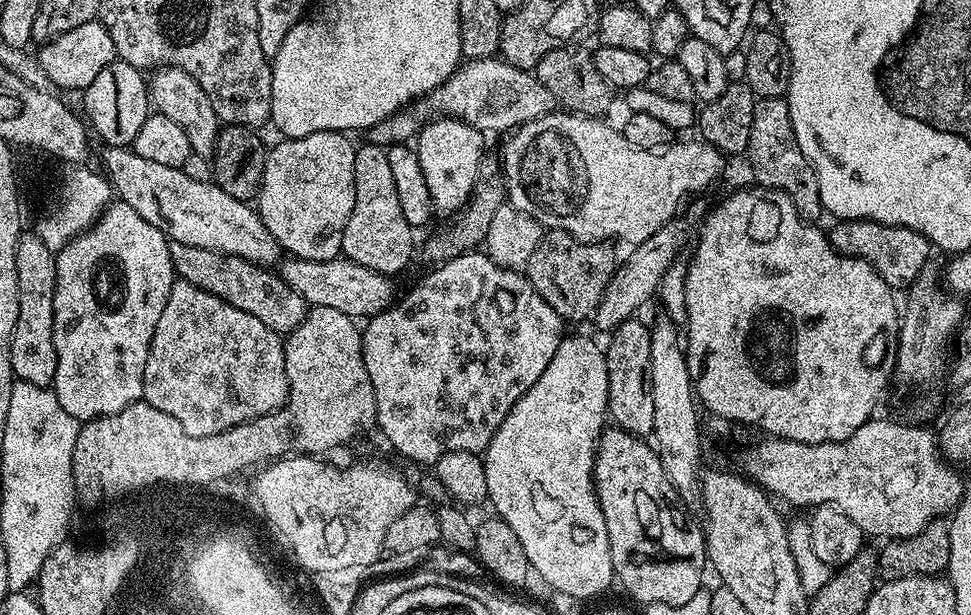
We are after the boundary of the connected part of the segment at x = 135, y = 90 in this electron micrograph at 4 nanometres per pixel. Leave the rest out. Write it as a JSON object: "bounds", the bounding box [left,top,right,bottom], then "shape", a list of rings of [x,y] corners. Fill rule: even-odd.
{"bounds":[82,58,150,148],"shape":[[[119,58],[108,64],[106,70],[98,73],[98,78],[94,78],[94,82],[83,89],[82,96],[85,112],[83,115],[91,131],[95,135],[97,132],[105,140],[103,143],[113,148],[129,147],[138,130],[142,130],[142,122],[146,122],[150,114],[150,84],[145,73]]]}

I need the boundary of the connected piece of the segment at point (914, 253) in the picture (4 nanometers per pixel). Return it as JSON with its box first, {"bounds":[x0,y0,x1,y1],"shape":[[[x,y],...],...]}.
{"bounds":[827,220,929,290],"shape":[[[842,220],[833,223],[833,225],[832,232],[830,228],[827,233],[827,238],[832,243],[832,247],[841,255],[857,256],[860,260],[865,260],[865,262],[874,266],[874,270],[878,270],[878,274],[894,290],[900,290],[900,288],[904,288],[903,290],[911,289],[912,283],[918,279],[929,263],[929,242],[921,232],[915,232],[912,228],[898,226],[897,224],[879,224],[873,220]]]}

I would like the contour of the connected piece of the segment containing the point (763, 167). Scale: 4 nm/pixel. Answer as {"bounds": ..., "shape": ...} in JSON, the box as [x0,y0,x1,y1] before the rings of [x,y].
{"bounds":[746,96,822,222],"shape":[[[778,96],[759,97],[754,106],[754,122],[750,125],[750,142],[746,153],[748,164],[752,167],[752,176],[761,188],[776,188],[785,192],[800,211],[800,215],[809,222],[819,221],[822,216],[818,178],[808,159],[794,138],[794,126],[790,122],[790,110],[787,99]]]}

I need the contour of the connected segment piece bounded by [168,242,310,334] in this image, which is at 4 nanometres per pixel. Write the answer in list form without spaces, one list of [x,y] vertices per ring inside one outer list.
[[[172,242],[169,243],[168,249],[172,270],[177,277],[214,293],[218,298],[230,302],[230,306],[238,306],[238,310],[246,310],[246,314],[254,314],[254,318],[270,326],[270,330],[287,334],[298,327],[302,318],[306,318],[309,304],[302,298],[302,294],[298,294],[298,290],[290,290],[290,286],[286,286],[284,279],[275,271],[237,256],[202,250],[202,246],[186,246]]]

